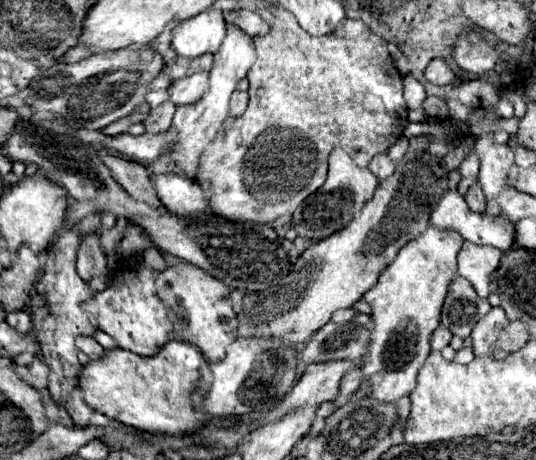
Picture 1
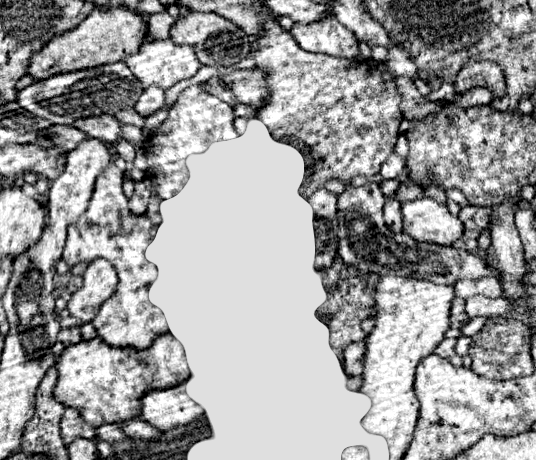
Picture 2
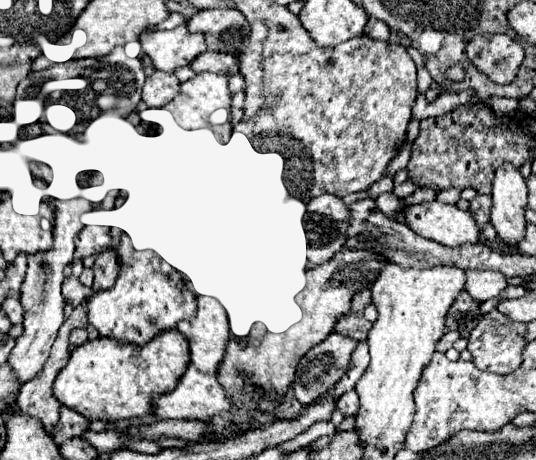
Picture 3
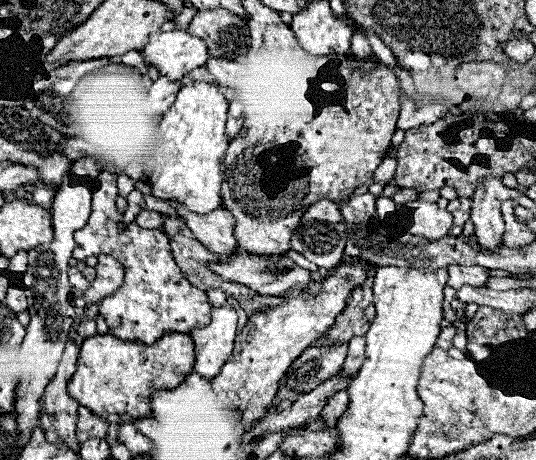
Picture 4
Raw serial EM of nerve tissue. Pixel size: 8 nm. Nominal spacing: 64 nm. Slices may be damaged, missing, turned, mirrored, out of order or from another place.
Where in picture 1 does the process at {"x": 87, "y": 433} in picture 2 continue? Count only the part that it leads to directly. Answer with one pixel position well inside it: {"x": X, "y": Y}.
{"x": 75, "y": 404}

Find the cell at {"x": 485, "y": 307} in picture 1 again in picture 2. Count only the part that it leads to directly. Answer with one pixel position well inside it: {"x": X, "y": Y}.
{"x": 460, "y": 319}

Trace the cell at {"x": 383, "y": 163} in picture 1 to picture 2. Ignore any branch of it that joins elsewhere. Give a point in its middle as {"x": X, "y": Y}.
{"x": 393, "y": 216}

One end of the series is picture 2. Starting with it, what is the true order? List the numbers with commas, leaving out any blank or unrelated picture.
2, 4, 3, 1

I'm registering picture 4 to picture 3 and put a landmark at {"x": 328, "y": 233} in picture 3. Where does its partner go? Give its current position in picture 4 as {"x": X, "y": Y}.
{"x": 333, "y": 235}

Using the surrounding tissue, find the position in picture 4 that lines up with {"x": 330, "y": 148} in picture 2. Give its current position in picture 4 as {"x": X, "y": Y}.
{"x": 320, "y": 164}

